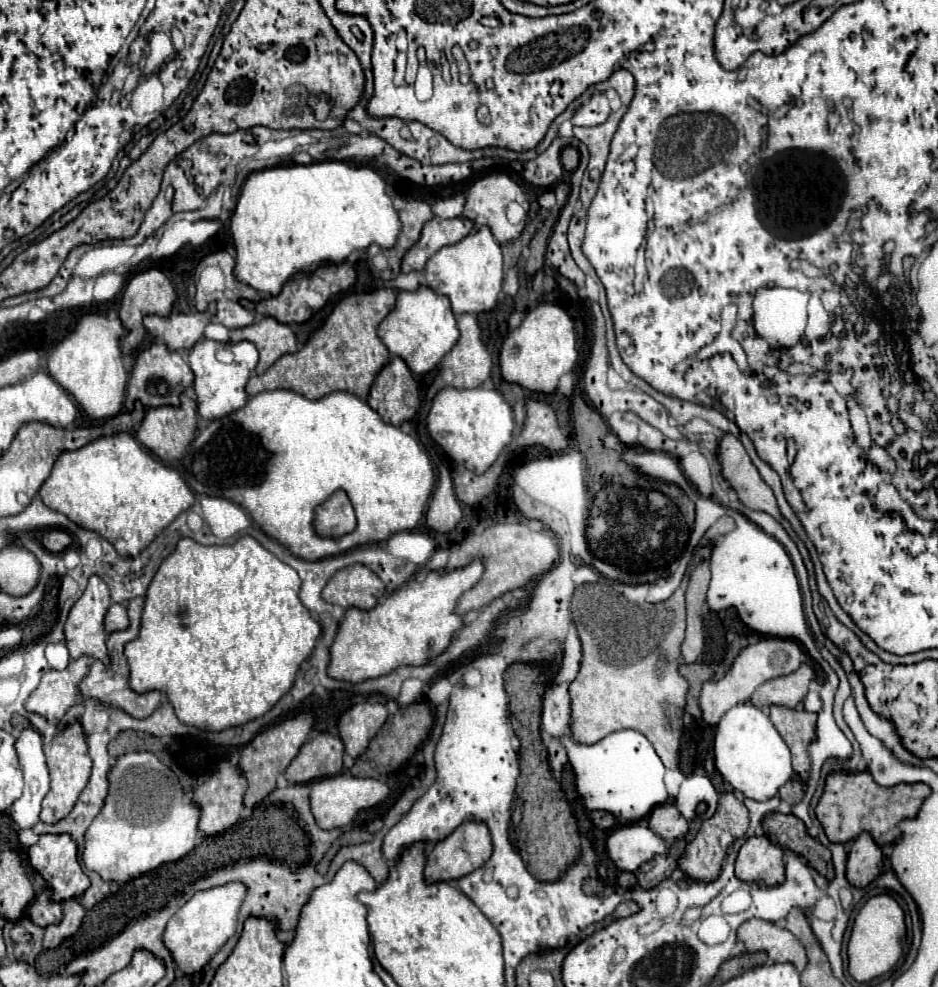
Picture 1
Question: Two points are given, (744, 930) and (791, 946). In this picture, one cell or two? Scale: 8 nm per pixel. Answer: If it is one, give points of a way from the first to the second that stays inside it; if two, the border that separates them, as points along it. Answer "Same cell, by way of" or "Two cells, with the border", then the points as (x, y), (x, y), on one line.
Same cell, by way of (768, 933)

